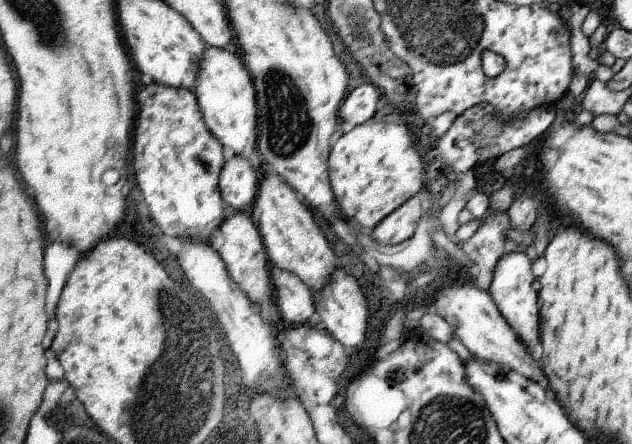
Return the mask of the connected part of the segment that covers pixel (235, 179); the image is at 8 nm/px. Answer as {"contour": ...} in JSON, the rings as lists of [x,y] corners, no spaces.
{"contour":[[[239,155],[229,157],[219,173],[219,189],[225,211],[231,213],[251,211],[259,187],[257,179],[259,179],[257,171],[247,159]]]}

